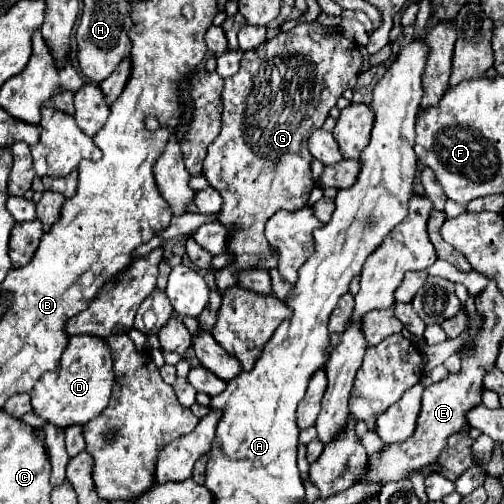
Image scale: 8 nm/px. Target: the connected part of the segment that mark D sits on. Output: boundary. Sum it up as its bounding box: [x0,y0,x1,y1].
[31,336,113,428]

